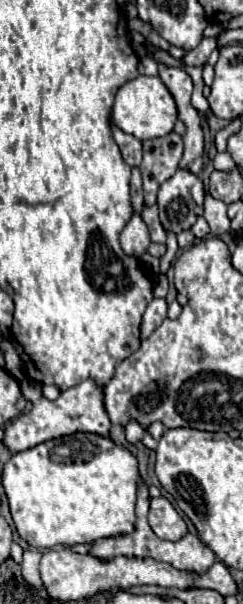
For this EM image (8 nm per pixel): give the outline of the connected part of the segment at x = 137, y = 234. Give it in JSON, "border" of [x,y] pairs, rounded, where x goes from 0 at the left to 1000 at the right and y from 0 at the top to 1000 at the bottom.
{"border":[[[551,356],[519,376],[494,386],[494,406],[510,412],[519,422],[576,429],[584,419],[601,419],[609,406],[617,406],[617,392],[609,392],[609,376],[593,373],[576,356]]]}

